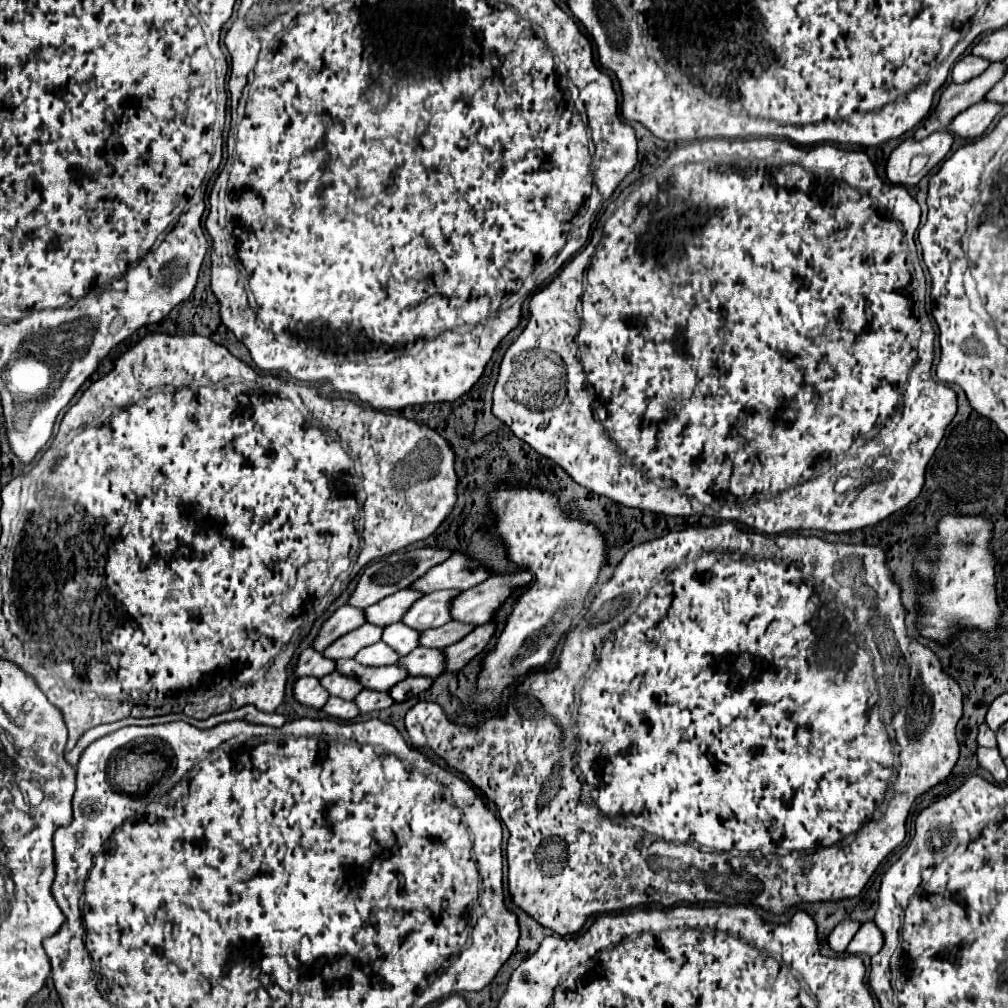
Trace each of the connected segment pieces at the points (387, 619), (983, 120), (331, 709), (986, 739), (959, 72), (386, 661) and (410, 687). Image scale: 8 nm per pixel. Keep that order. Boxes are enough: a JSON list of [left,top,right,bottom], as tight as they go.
[[366,589,422,625],[948,101,1004,139],[322,697,358,721],[978,723,996,747],[952,55,990,83],[354,641,400,665],[390,677,434,701]]

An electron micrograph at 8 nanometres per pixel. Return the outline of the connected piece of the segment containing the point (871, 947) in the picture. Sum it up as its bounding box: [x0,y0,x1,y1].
[846,921,884,957]

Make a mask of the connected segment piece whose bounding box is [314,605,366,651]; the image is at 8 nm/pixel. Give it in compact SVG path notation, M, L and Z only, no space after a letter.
M344 605L338 611L334 611L322 625L320 635L314 641L314 649L324 651L330 643L334 643L338 637L350 633L352 629L358 629L360 625L364 625L364 611L356 609L352 605Z

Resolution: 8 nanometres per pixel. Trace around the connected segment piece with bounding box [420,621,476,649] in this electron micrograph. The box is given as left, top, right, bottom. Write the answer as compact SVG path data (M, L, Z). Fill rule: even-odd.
M450 621L446 625L442 625L442 627L424 631L422 637L420 637L420 645L444 649L444 647L460 641L462 637L466 637L474 627L476 625L468 625L468 623L462 623L462 621Z

